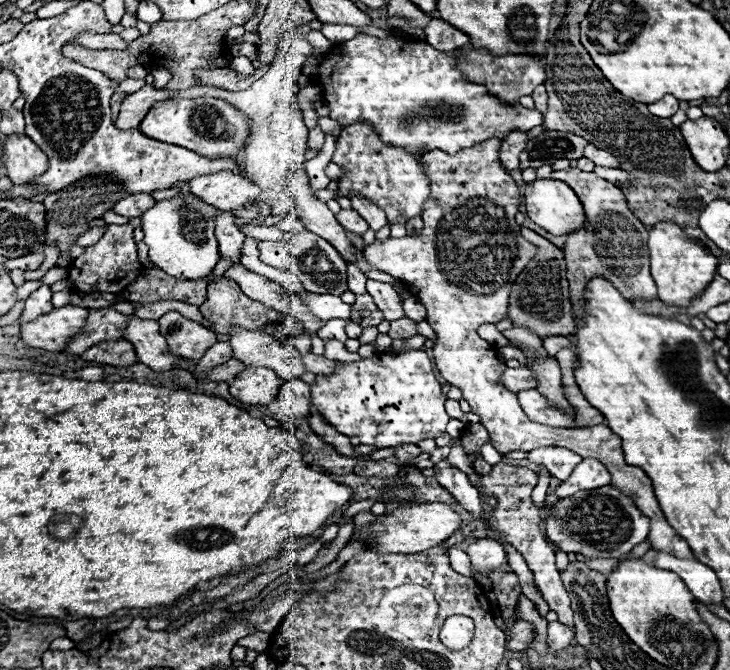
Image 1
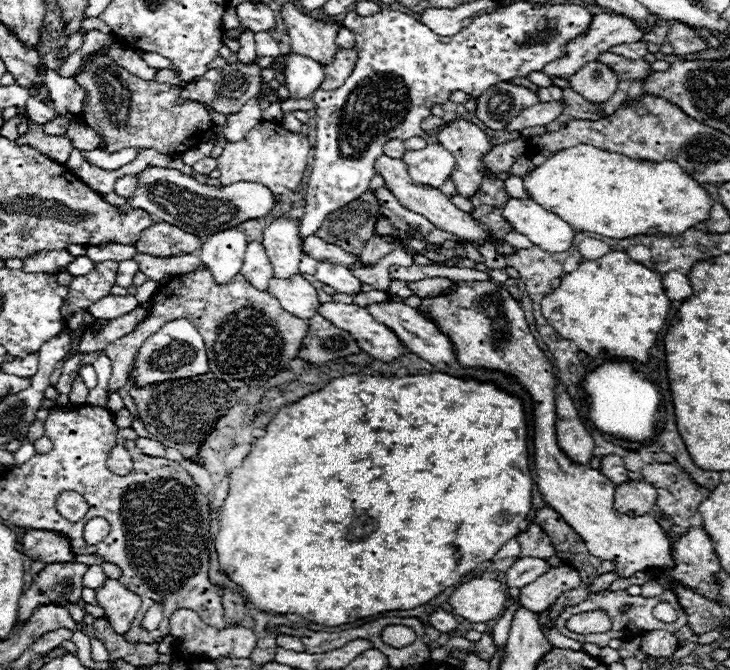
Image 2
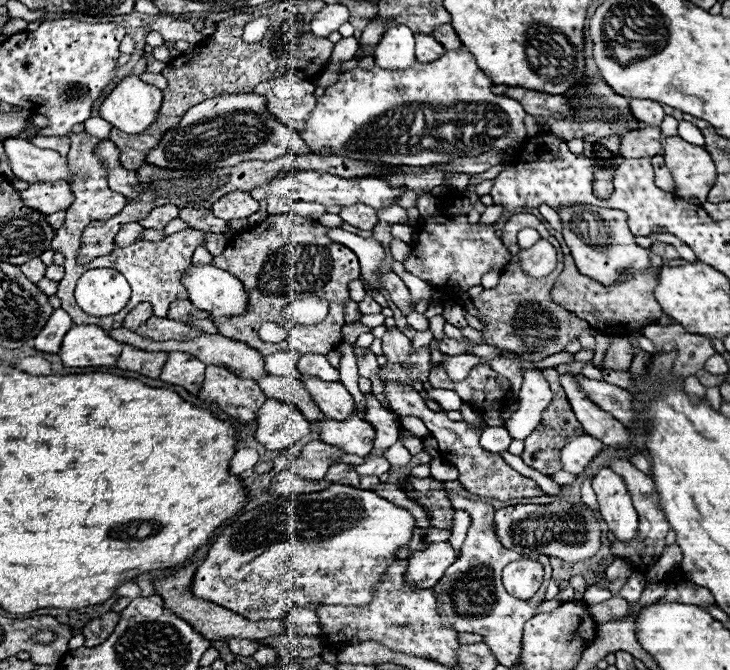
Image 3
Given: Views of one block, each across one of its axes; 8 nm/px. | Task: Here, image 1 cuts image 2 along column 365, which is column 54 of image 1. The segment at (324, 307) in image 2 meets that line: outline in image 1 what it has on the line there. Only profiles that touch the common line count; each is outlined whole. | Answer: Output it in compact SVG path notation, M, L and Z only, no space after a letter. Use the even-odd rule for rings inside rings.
M80 306L54 308L52 312L42 314L36 320L22 322L20 336L32 348L60 352L66 348L70 338L82 328L84 316L88 316L88 310Z

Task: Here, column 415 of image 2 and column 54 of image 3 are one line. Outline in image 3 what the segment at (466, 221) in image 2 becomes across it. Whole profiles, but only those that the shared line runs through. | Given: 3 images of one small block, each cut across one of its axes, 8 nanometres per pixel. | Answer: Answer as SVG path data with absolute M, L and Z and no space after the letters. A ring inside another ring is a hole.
M66 180L34 182L26 190L22 190L20 196L24 200L24 206L36 208L38 212L44 214L68 210L68 204L72 204L72 192Z

